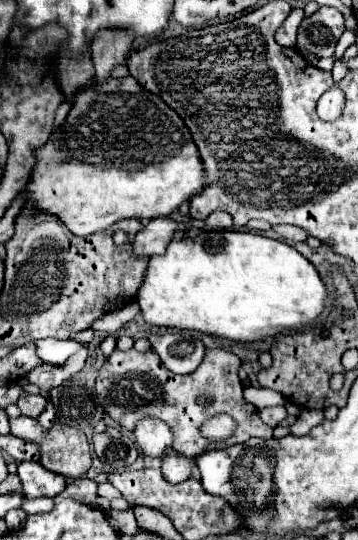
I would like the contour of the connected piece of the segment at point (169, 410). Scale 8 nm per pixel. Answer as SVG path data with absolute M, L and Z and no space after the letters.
M116 349L98 373L96 395L100 397L104 413L124 429L134 431L134 425L138 425L142 417L156 417L164 421L176 435L176 451L186 457L196 457L204 451L218 449L214 443L208 443L198 431L206 417L212 417L216 413L230 413L238 423L236 433L226 441L226 445L246 443L252 437L272 437L272 429L258 417L258 409L242 397L244 385L238 379L240 365L242 361L234 353L224 349L208 349L202 365L194 373L176 375L162 365L160 357L154 351L138 353L136 349Z

